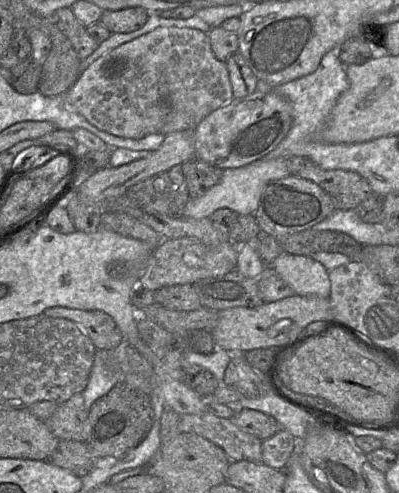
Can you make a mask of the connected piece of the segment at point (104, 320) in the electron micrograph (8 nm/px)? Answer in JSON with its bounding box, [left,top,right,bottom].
[46,306,123,350]

